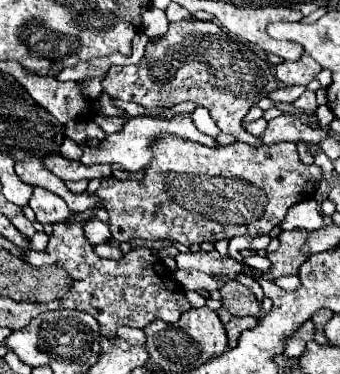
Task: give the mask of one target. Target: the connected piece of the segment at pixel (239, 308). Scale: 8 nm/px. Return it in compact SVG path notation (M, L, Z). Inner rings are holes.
M219 276L219 280L225 282L225 286L221 288L225 310L229 310L233 316L261 316L259 302L247 286L243 286L237 280L229 280L229 278L221 278L221 276Z

